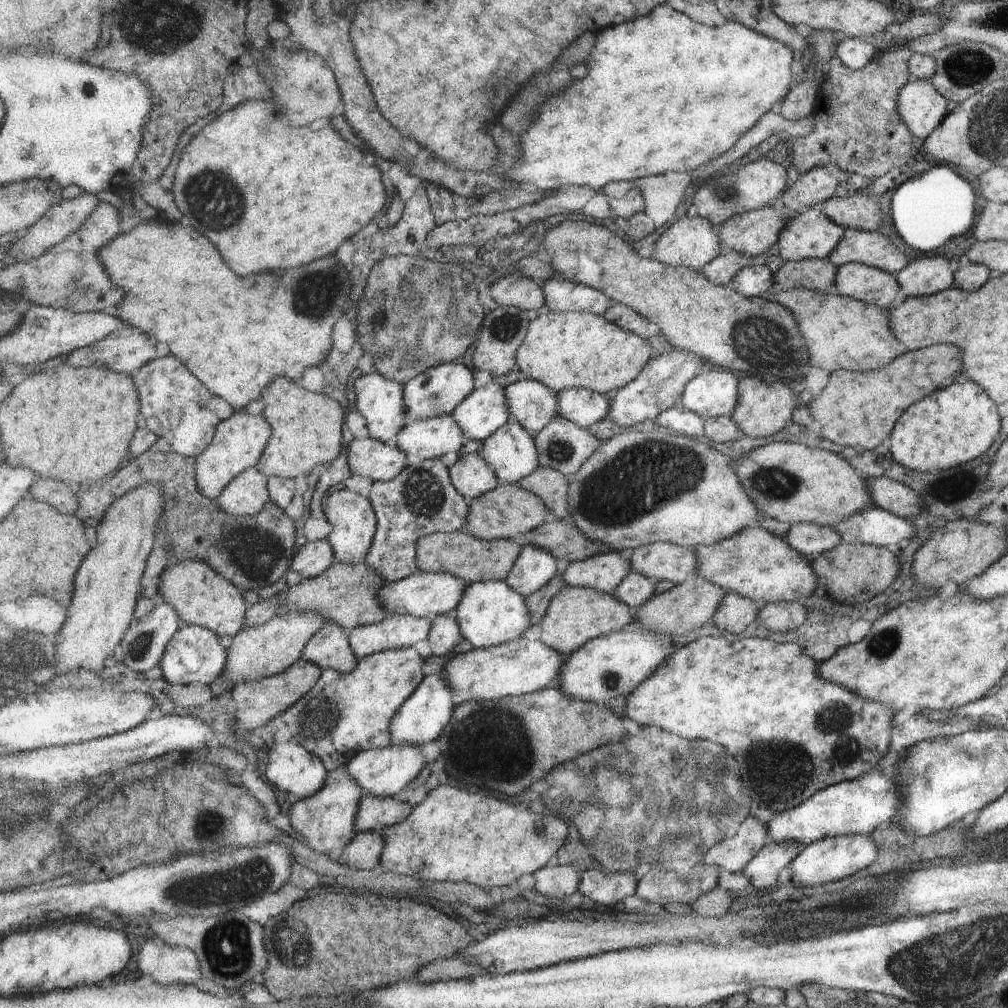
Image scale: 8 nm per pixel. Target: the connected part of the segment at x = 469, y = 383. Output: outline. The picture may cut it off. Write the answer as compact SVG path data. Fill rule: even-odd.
M443 363L421 373L404 385L406 424L394 444L411 460L437 459L447 452L459 454L467 436L453 418L452 412L475 391L473 372L465 364Z

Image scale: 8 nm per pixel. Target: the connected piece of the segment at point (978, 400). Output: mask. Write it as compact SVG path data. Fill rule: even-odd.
M955 382L925 395L898 416L889 438L888 454L903 468L929 473L949 470L980 457L993 444L1001 424L996 404L974 382Z

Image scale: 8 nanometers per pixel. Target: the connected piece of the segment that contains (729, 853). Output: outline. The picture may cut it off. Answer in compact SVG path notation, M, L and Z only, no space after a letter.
M749 817L735 836L728 837L709 848L705 865L739 873L744 866L767 844L764 824Z

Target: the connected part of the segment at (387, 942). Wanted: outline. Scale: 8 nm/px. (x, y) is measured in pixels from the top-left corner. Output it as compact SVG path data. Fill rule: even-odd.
M329 886L321 888L318 895L299 900L287 911L270 917L263 926L269 961L268 970L264 973L264 986L278 1005L298 997L357 996L366 991L392 987L397 982L415 978L428 964L459 957L462 951L476 942L457 919L410 900L407 895L355 892L351 889L333 892Z

